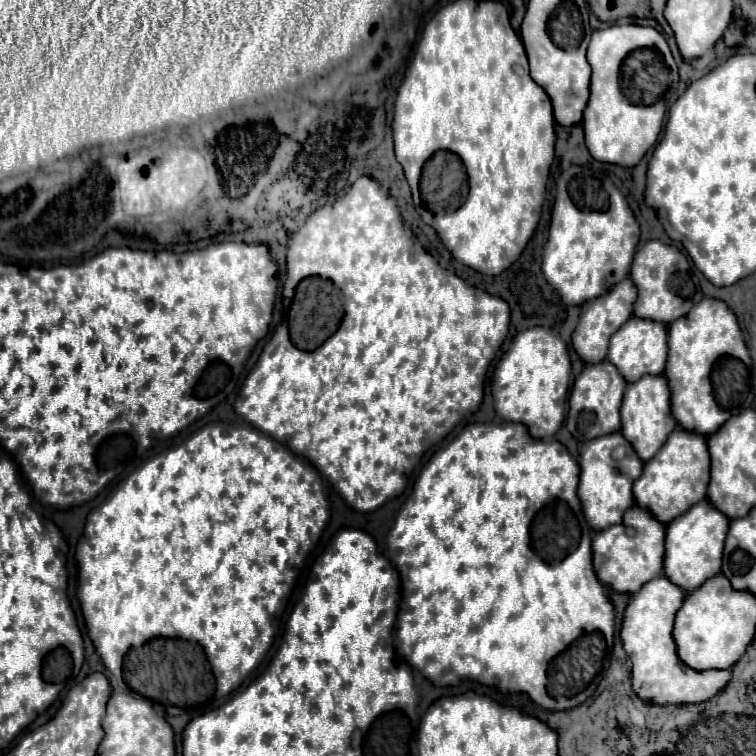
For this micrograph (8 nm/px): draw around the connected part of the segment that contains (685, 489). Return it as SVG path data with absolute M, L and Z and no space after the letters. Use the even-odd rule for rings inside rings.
M675 429L667 445L649 459L643 467L641 477L633 485L635 501L639 507L647 507L661 523L671 523L675 517L683 515L691 505L705 499L709 485L709 451L705 435L687 429Z

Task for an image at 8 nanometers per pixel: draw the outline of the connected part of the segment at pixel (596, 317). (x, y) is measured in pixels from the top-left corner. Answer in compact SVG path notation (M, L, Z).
M625 277L609 293L593 299L593 303L589 303L589 307L583 311L579 325L573 333L573 349L579 353L579 357L585 363L595 363L595 361L605 359L607 349L609 349L609 339L633 315L633 301L635 299L637 299L637 287L631 281L631 277Z

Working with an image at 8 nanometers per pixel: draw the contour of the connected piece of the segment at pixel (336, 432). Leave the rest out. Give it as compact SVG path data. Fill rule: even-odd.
M367 175L359 177L351 185L351 189L347 191L345 197L337 199L333 205L323 205L317 211L313 211L307 217L307 221L299 227L299 231L291 235L289 247L287 247L285 291L295 291L295 299L293 299L291 311L289 311L291 339L289 339L289 335L283 335L283 337L273 335L271 337L271 341L269 341L269 345L265 345L255 369L245 379L241 395L238 395L237 401L235 401L235 411L247 423L251 423L255 429L271 435L271 438L286 444L291 451L307 457L307 461L311 461L323 475L327 475L329 483L341 493L341 497L353 509L373 511L379 505L383 505L387 499L402 493L408 480L402 478L410 478L413 467L419 463L419 459L423 457L423 453L429 447L439 443L467 413L473 413L479 409L481 399L483 399L483 381L485 381L487 367L493 361L495 353L499 351L499 347L507 335L507 329L509 329L509 303L503 301L501 297L489 295L481 289L467 285L461 277L443 269L437 263L437 259L431 253L427 253L415 237L405 233L405 225L403 225L397 201L387 191L383 191L375 179L371 179ZM321 277L331 279L345 293L345 309L347 311L343 311L343 301L339 295L341 291L333 283L323 281Z

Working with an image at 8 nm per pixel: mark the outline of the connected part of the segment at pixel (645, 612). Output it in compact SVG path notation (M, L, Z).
M665 575L651 579L643 585L637 593L631 595L631 601L625 609L621 639L623 647L633 663L633 689L639 697L649 701L665 703L701 703L719 693L733 677L731 669L709 669L709 671L695 671L687 667L679 655L677 645L673 639L673 621L675 613L683 605L685 591L671 583Z

